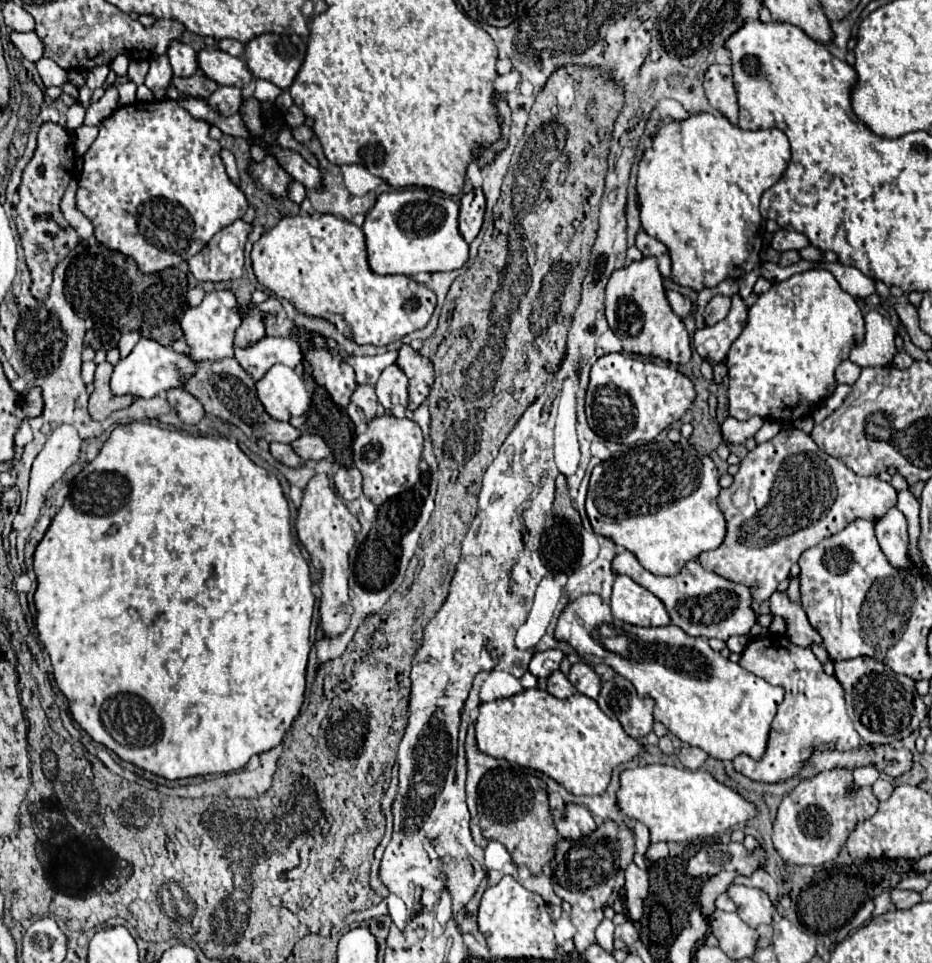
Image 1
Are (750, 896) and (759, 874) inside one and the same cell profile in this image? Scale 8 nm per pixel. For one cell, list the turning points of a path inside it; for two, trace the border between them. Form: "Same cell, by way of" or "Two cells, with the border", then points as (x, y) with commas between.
Two cells, with the border (733, 883), (735, 885), (747, 885), (762, 889), (762, 891), (769, 895), (772, 903), (775, 904)

